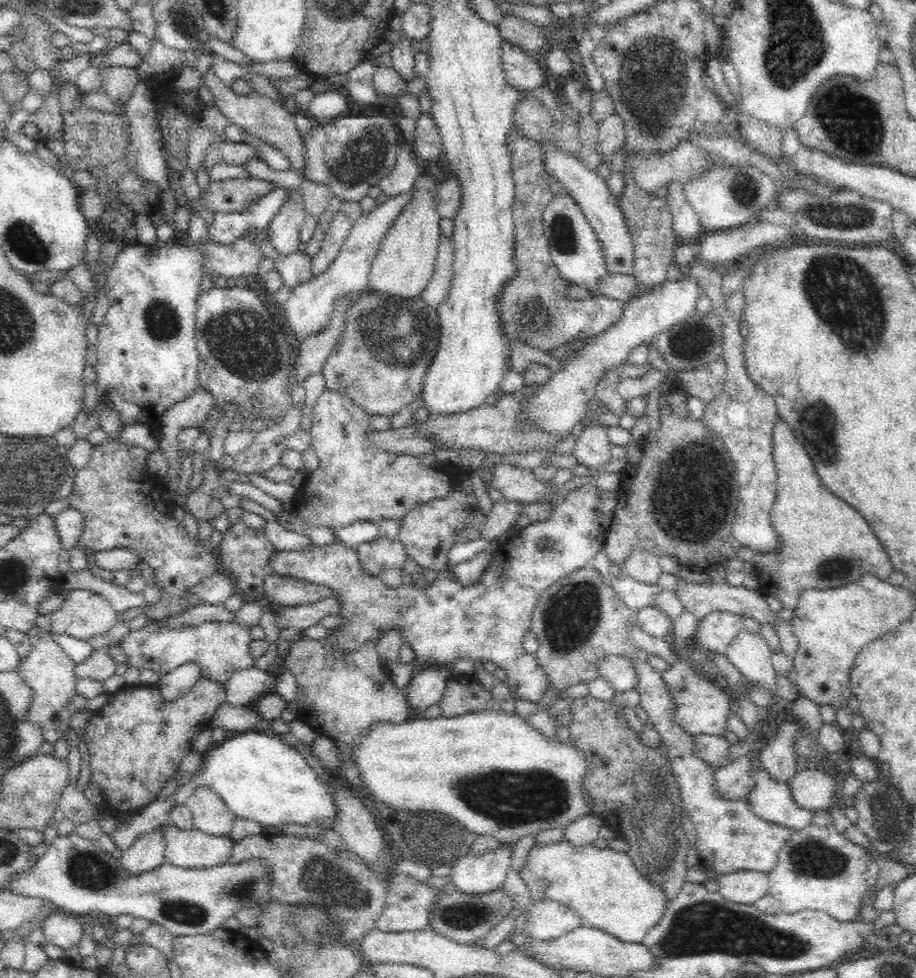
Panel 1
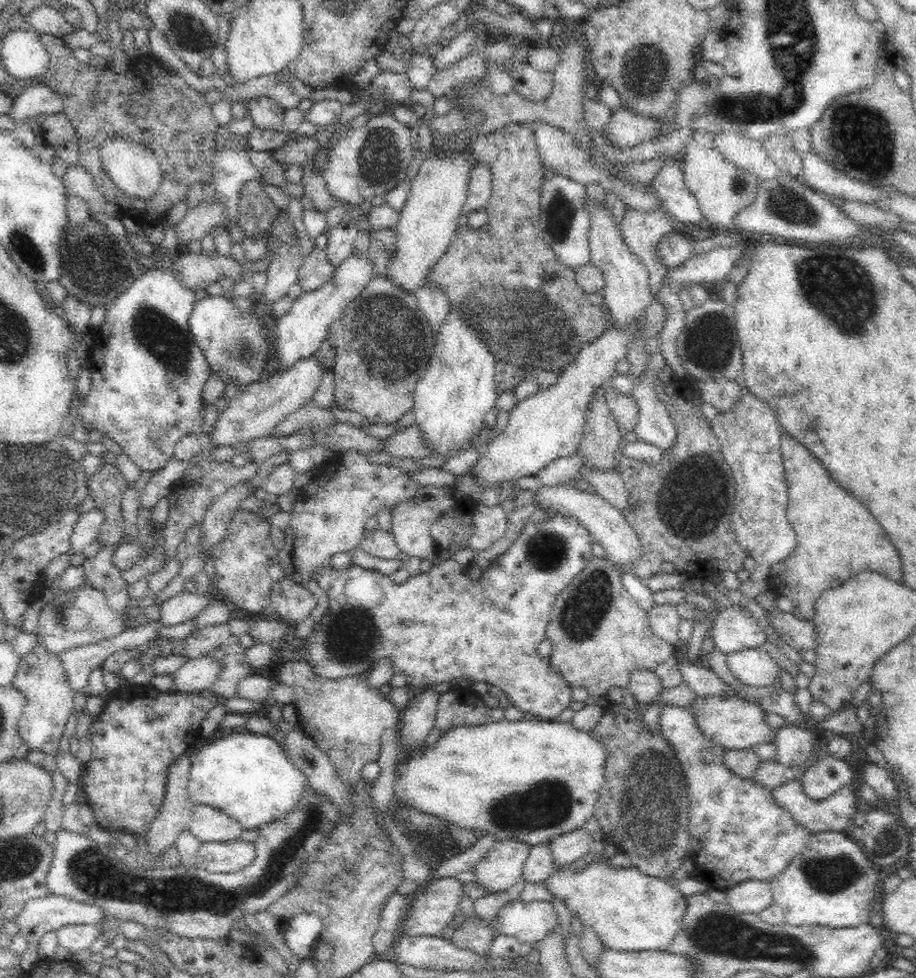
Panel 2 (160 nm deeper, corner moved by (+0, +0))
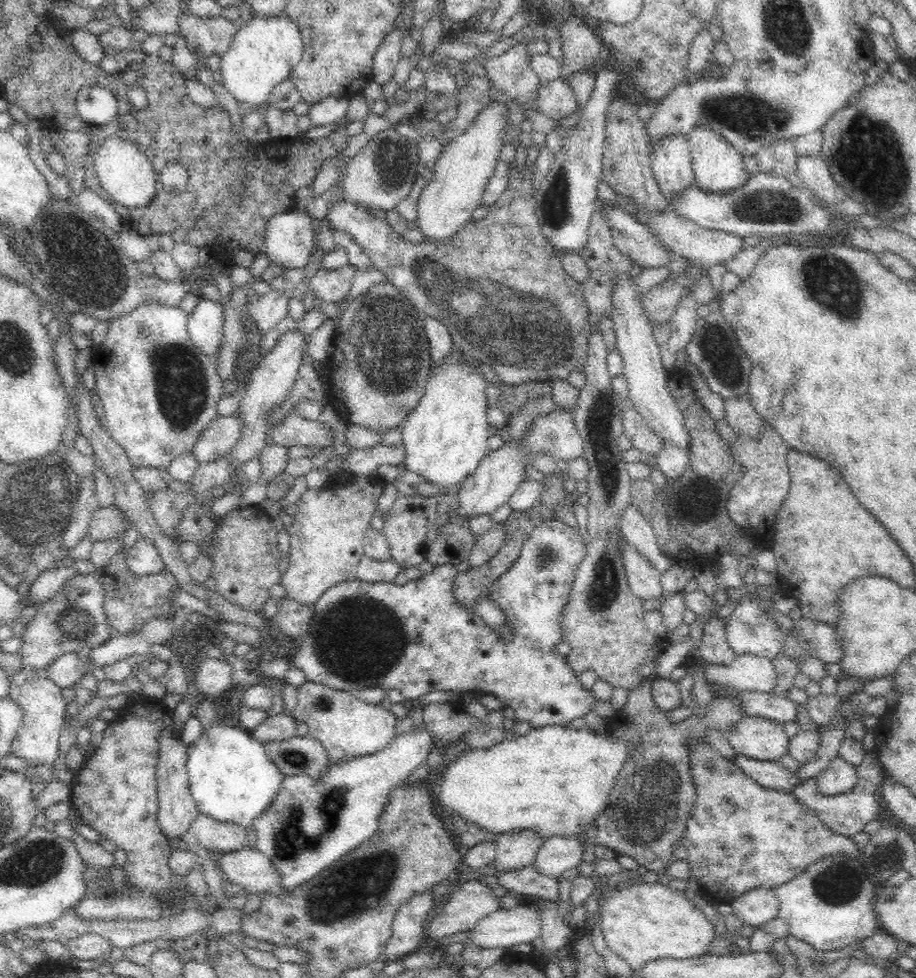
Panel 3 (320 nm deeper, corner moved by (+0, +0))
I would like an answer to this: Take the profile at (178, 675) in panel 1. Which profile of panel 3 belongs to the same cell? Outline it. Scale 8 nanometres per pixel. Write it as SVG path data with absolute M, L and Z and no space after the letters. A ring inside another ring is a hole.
M204 658L194 672L192 688L196 693L206 694L209 698L226 694L232 688L235 669L226 661L218 658Z

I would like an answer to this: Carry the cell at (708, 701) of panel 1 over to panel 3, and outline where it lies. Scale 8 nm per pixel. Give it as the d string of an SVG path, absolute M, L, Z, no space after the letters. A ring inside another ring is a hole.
M746 717L727 737L739 755L750 759L778 763L789 754L790 737L786 735L783 724L764 717Z

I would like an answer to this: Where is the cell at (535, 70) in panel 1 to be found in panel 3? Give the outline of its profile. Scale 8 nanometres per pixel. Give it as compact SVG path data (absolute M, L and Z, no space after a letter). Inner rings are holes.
M559 79L540 85L538 109L553 121L558 122L574 115L579 106L568 82Z

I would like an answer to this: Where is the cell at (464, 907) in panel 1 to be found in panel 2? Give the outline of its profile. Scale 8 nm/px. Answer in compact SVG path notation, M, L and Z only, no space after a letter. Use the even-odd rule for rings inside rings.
M476 915L468 918L451 938L456 947L472 951L474 955L488 956L494 936L490 934L490 927L486 921L480 920Z

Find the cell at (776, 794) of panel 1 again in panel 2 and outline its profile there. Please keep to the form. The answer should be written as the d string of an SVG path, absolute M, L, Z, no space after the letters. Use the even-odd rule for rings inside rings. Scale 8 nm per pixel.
M854 778L850 784L846 784L829 798L814 801L807 795L801 780L793 780L782 784L781 787L773 790L773 797L782 805L790 815L794 817L802 826L809 828L810 832L839 832L850 834L855 826L854 817L858 810L856 809L859 797L859 779Z

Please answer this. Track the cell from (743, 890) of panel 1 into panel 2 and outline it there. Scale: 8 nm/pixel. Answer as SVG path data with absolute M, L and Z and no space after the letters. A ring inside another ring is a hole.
M744 881L724 893L727 904L738 914L759 915L774 903L770 881Z

